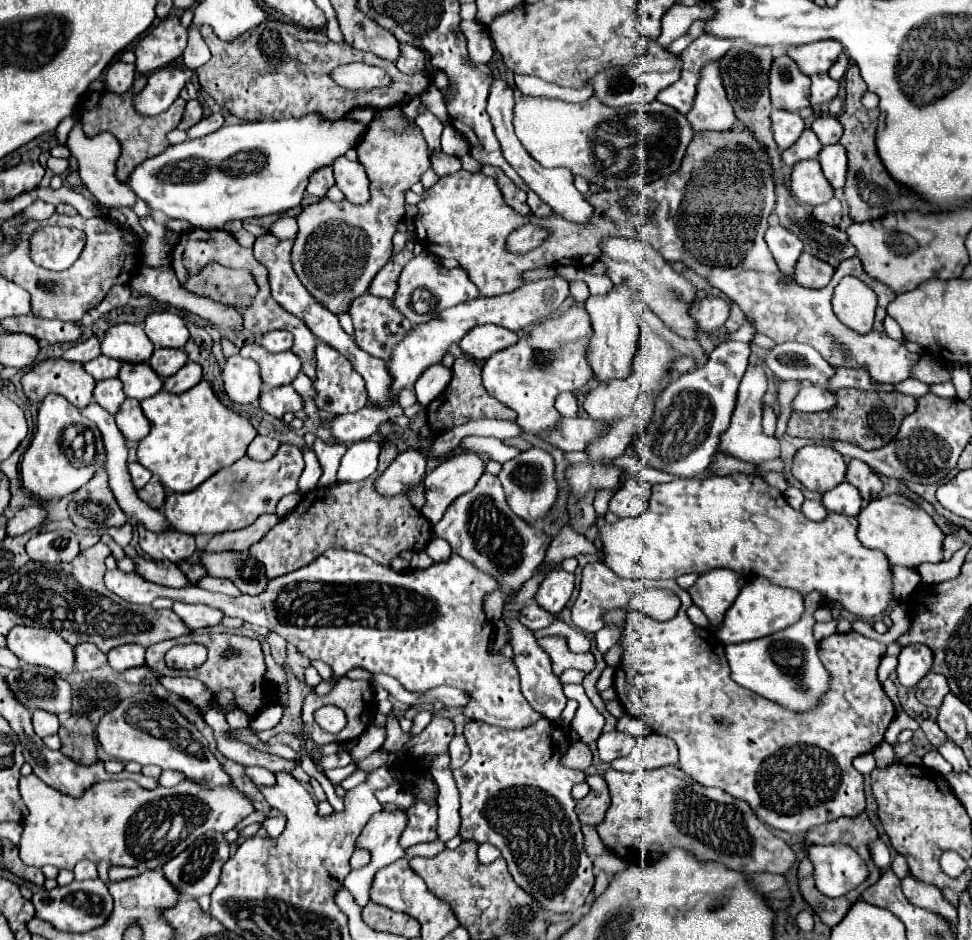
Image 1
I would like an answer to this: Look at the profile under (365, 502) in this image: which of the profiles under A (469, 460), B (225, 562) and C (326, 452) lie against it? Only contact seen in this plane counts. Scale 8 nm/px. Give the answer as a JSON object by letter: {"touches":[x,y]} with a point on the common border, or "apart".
{"A":{"touches":[425,517]},"B":{"touches":[260,563]},"C":{"touches":[326,485]}}

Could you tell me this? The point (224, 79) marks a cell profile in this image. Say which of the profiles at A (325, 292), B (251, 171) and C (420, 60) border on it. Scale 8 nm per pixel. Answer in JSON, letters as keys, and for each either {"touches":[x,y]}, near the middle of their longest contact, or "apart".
{"A":{"touches":[389,107]},"B":{"touches":[294,117]},"C":{"touches":[407,73]}}

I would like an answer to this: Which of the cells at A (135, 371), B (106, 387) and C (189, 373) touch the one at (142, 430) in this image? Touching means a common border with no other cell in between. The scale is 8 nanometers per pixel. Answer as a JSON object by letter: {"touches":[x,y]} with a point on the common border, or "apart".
{"A":{"touches":[133,398]},"B":{"touches":[120,405]},"C":"apart"}

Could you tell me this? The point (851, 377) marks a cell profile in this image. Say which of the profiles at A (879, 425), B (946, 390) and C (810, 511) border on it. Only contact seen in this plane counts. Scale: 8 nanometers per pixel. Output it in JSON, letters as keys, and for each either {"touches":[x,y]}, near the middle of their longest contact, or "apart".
{"A":{"touches":[858,389]},"B":"apart","C":"apart"}

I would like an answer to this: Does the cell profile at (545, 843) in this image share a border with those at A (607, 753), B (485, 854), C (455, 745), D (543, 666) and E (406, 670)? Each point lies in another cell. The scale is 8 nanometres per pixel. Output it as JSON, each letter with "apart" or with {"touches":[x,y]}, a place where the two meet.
{"A":"apart","B":{"touches":[494,845]},"C":{"touches":[468,754]},"D":{"touches":[550,721]},"E":{"touches":[505,727]}}

